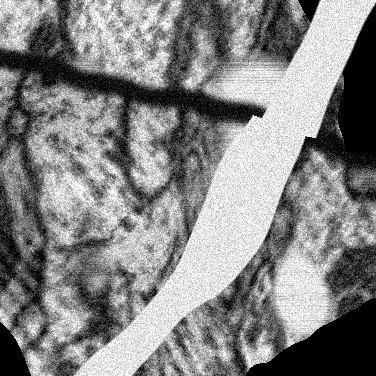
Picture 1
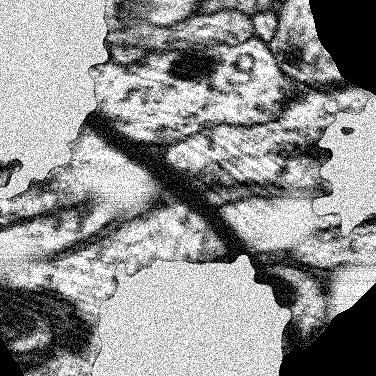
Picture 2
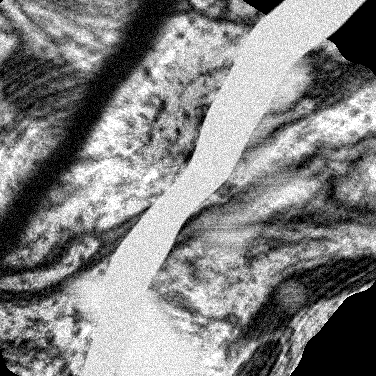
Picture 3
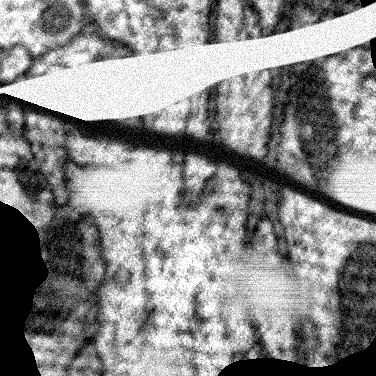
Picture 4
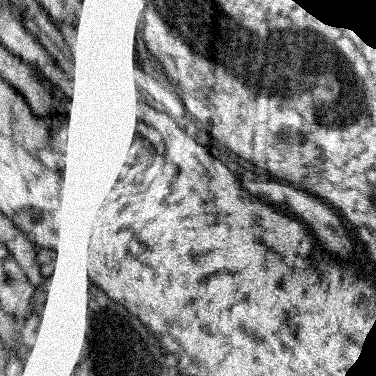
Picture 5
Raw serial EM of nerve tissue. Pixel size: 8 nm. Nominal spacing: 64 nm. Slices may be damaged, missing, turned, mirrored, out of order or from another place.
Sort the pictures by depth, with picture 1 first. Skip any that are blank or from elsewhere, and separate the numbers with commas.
1, 4, 2, 5, 3

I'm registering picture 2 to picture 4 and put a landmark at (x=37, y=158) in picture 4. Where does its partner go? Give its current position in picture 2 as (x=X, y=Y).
(x=144, y=24)

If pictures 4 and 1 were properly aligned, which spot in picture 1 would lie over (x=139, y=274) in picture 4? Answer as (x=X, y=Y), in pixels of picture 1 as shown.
(x=95, y=247)

